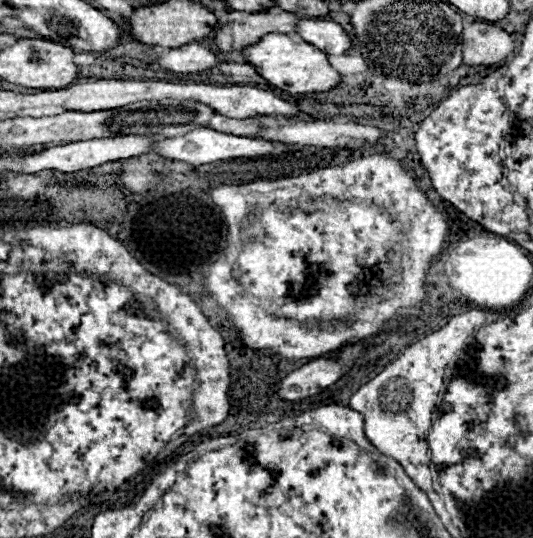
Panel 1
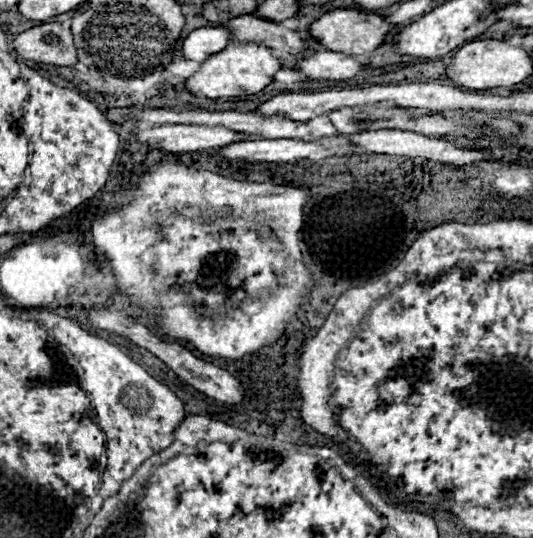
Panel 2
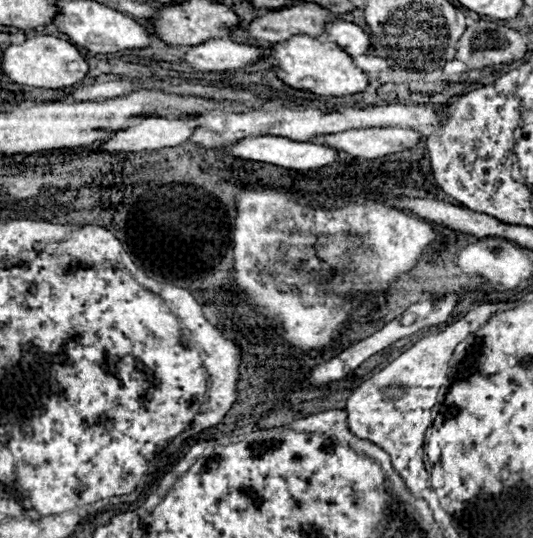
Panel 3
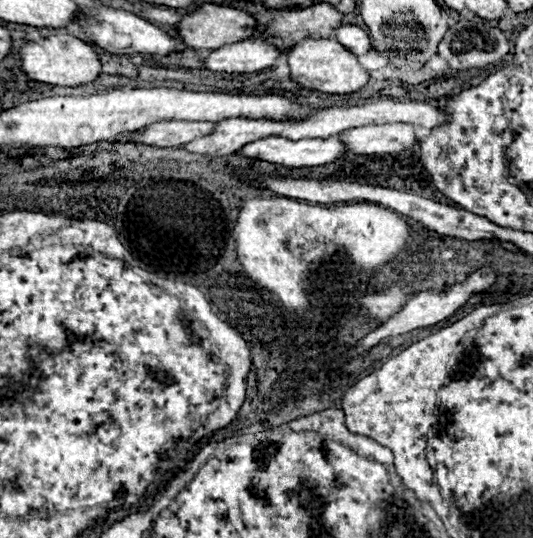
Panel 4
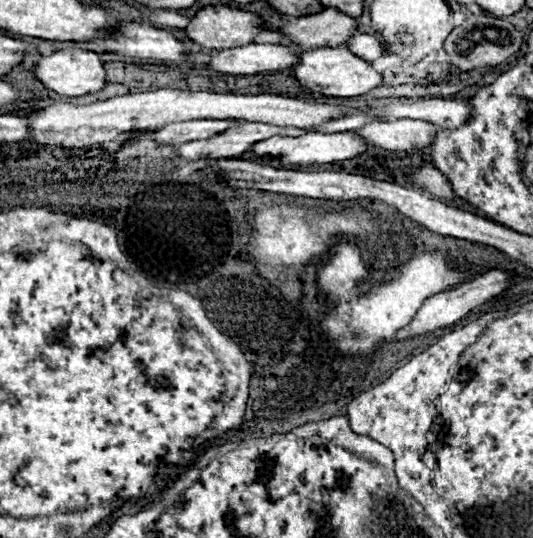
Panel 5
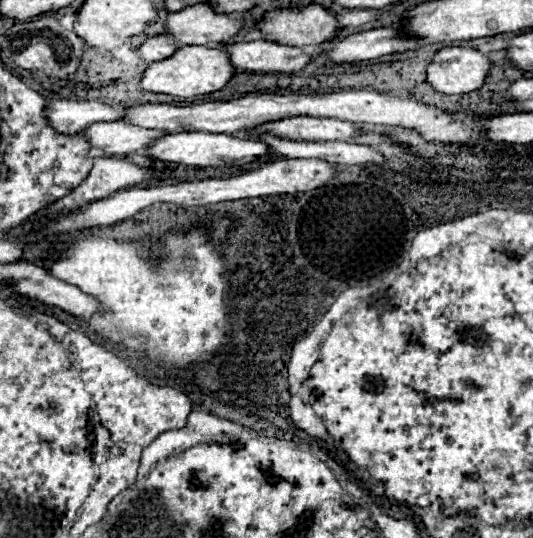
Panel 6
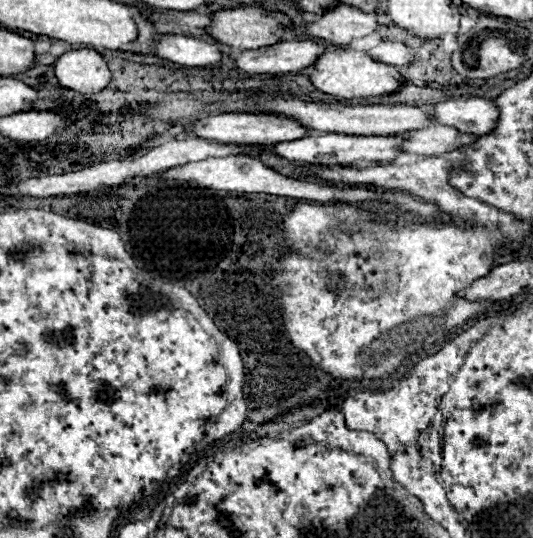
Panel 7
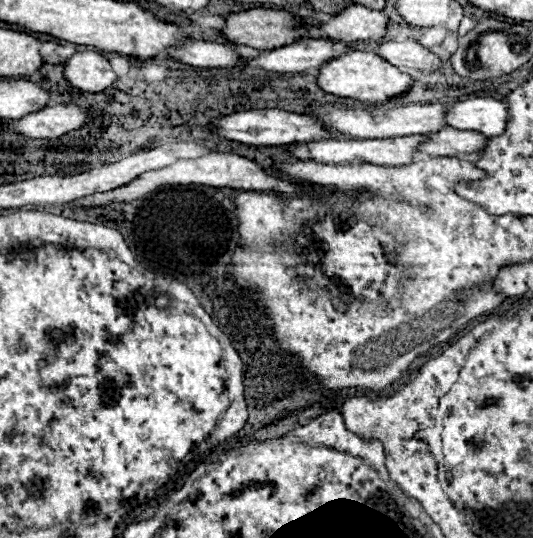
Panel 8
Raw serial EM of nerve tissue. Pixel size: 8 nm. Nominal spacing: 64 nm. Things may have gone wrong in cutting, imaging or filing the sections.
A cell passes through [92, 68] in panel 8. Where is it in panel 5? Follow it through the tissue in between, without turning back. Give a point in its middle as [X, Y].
[75, 73]

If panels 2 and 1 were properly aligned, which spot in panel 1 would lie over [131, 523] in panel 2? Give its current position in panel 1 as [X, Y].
[402, 518]

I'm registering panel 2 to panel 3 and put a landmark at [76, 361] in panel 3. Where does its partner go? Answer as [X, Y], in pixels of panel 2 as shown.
[457, 369]

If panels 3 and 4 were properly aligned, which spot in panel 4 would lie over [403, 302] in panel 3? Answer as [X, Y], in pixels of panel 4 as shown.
[395, 300]

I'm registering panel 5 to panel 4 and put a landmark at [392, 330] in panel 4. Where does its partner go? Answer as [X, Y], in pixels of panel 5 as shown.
[399, 339]

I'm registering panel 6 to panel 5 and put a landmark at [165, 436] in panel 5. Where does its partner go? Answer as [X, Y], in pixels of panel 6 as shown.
[370, 438]

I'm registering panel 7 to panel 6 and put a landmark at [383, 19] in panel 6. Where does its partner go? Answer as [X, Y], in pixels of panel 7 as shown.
[149, 19]

